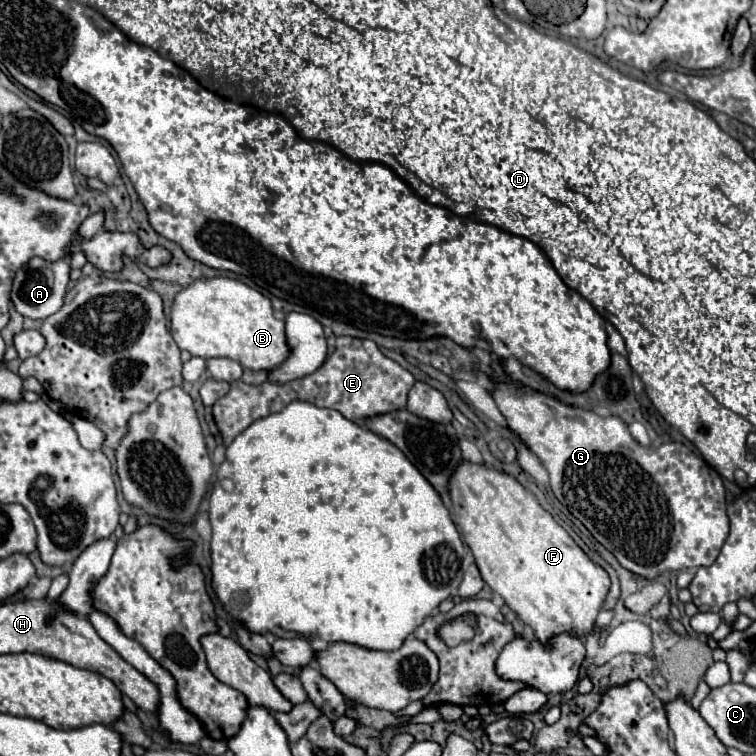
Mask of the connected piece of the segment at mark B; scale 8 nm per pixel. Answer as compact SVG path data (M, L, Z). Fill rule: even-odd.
M233 278L195 280L183 288L173 302L171 334L177 346L193 356L225 356L255 372L269 372L283 364L291 354L285 336L285 322L273 316L271 300Z

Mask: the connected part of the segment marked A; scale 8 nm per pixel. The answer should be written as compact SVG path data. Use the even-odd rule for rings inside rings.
M63 256L59 262L47 262L43 258L31 258L23 268L17 270L13 278L13 288L11 288L11 302L15 310L31 320L45 320L47 316L55 314L65 300L67 294L67 284L69 284L69 256Z

